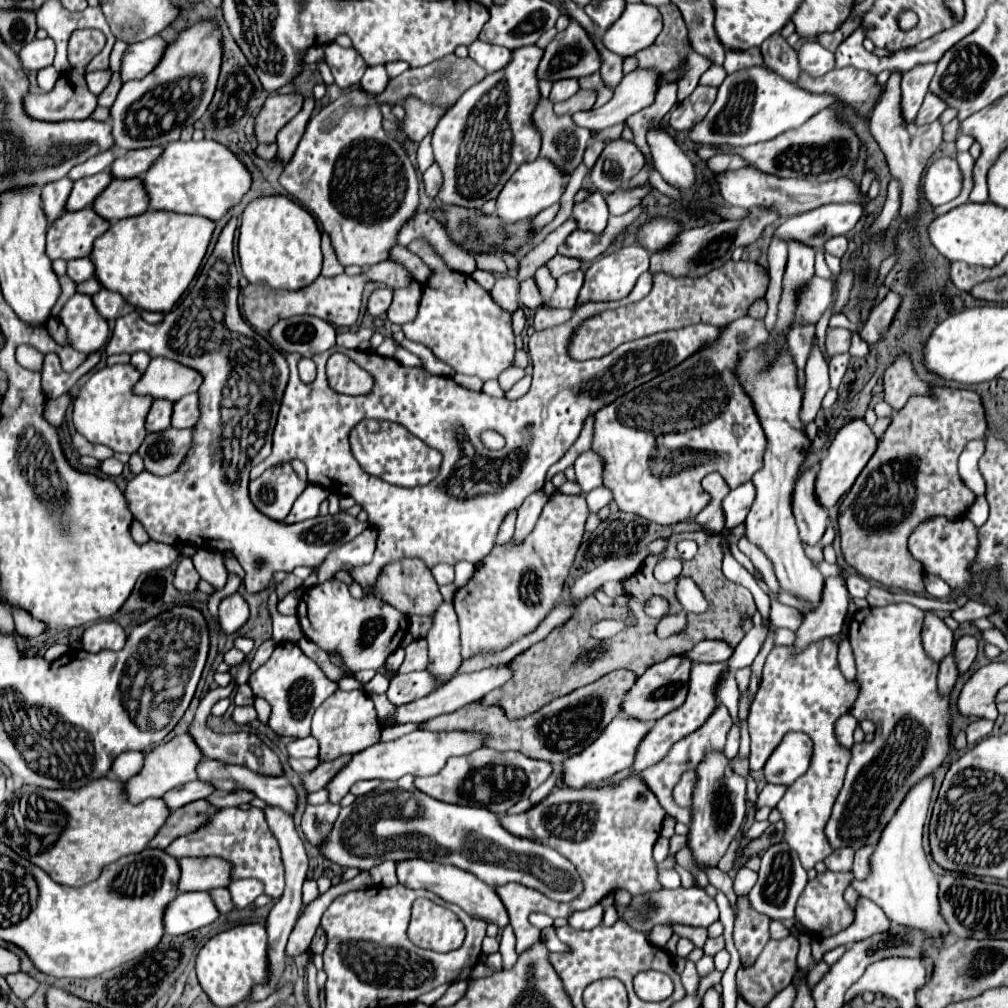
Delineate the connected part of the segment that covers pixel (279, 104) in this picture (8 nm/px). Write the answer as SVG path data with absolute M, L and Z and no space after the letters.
M276 93L270 95L254 119L254 135L260 145L270 145L276 141L278 131L294 119L296 113L302 109L304 97L300 93Z

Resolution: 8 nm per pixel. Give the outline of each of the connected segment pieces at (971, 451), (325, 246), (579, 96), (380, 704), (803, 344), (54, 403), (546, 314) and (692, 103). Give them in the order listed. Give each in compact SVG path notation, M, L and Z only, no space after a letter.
M976 439L968 443L968 447L962 451L958 461L960 477L976 495L984 495L984 479L978 471L978 457L984 453L984 445L986 445L986 439Z
M322 233L322 255L324 255L324 265L322 265L322 275L324 277L332 277L332 275L338 275L338 273L344 271L344 267L336 259L336 253L332 251L328 233Z
M580 89L568 101L556 103L554 111L556 111L556 115L564 115L564 113L574 115L576 111L588 111L588 109L592 109L594 101L596 101L596 91L592 91L592 89Z
M364 691L364 693L368 695L368 699L372 699L378 717L386 719L386 717L392 713L392 709L396 709L396 707L386 699L386 695L378 695L378 693L372 693L372 691Z
M815 324L796 325L789 333L788 350L798 365L798 369L804 369L808 361L808 355L814 345L814 329L816 329Z
M62 395L58 399L52 399L52 401L46 401L44 405L44 419L48 423L52 423L54 427L60 427L62 421L64 421L64 413L70 405L70 397L68 395Z
M538 309L536 317L534 317L534 327L536 329L552 328L568 321L570 315L572 315L572 311L568 311L568 309L554 309L552 311Z
M698 85L690 97L686 97L682 103L678 103L670 113L670 127L676 131L688 131L692 125L696 125L708 109L712 107L716 99L716 87L704 87Z

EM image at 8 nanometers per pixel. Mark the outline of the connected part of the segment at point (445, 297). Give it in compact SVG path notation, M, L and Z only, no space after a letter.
M416 239L408 249L418 255L428 267L430 277L424 283L418 315L414 321L402 325L408 339L426 345L440 361L448 363L456 373L478 375L482 381L498 379L502 371L514 365L514 331L512 313L502 309L470 275L452 271L426 239Z

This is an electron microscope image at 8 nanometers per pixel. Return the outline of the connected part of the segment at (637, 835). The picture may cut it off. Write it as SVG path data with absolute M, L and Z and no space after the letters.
M640 777L624 779L624 783L620 785L604 785L598 789L560 787L560 789L554 789L548 797L544 797L538 805L530 807L526 813L502 815L500 823L510 833L554 847L558 853L562 853L566 859L570 859L576 865L584 881L584 893L570 903L550 901L546 895L518 883L496 887L502 903L508 909L510 925L514 927L514 933L518 939L516 951L522 953L540 939L541 931L530 922L529 934L526 932L526 921L532 911L542 911L542 913L548 913L550 917L568 919L574 911L578 909L582 911L596 905L610 891L616 891L620 887L628 889L632 895L660 889L662 885L658 883L658 869L652 859L652 847L660 835L664 817L666 817L666 811L660 807L656 795L652 795L652 791L644 787L644 781Z

